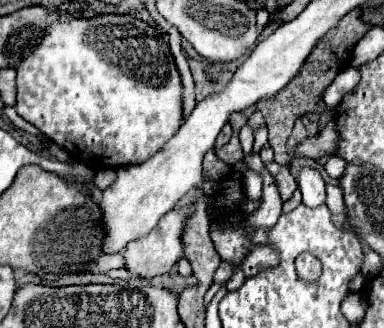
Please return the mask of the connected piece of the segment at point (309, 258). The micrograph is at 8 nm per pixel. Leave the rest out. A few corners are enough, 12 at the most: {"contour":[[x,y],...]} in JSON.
{"contour":[[310,253],[298,255],[298,275],[318,279],[322,263]]}

